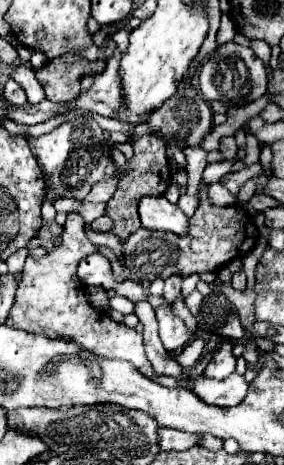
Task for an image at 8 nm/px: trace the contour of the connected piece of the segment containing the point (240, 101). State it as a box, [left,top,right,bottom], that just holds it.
[198,41,266,107]

